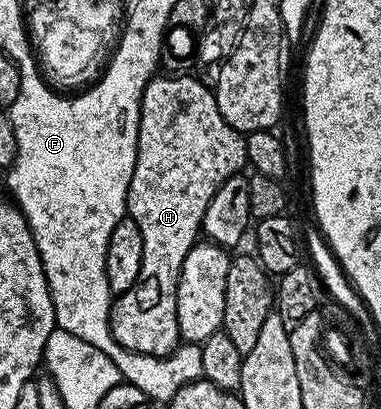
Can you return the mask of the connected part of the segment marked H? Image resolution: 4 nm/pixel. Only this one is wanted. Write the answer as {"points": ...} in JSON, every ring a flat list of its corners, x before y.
{"points":[[170,73,167,79,151,78,142,94,142,116,138,126,138,152,132,169,132,181,126,194,128,218,136,221,144,241,144,257,140,261,140,277,110,305,112,337,126,350,141,355,173,356,180,346,176,293,184,257,200,235,202,218,208,201,228,177,239,174,247,166,246,141,243,132,232,129,218,108,217,94,190,73]]}

